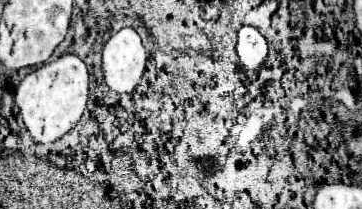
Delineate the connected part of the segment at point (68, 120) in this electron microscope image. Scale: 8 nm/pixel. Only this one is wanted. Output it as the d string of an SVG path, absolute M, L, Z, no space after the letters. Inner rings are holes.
M62 56L40 70L32 72L32 84L42 84L42 90L32 88L32 108L24 116L24 124L36 144L52 144L68 134L86 110L88 100L88 66L76 56Z

